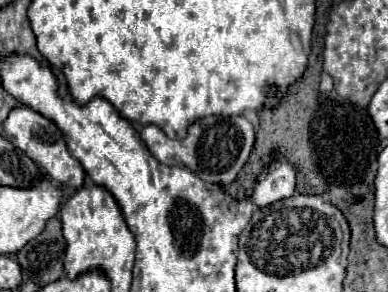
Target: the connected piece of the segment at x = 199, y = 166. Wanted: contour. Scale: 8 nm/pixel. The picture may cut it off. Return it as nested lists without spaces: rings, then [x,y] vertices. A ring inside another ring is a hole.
[[[204,117],[196,121],[188,129],[188,137],[184,139],[168,139],[166,133],[156,125],[146,125],[142,129],[142,139],[152,151],[152,155],[160,163],[168,163],[168,157],[172,157],[174,163],[188,167],[192,173],[196,173],[200,179],[208,183],[228,185],[236,179],[240,169],[250,157],[250,151],[254,147],[254,125],[244,117]],[[218,123],[218,133],[216,133]]]

